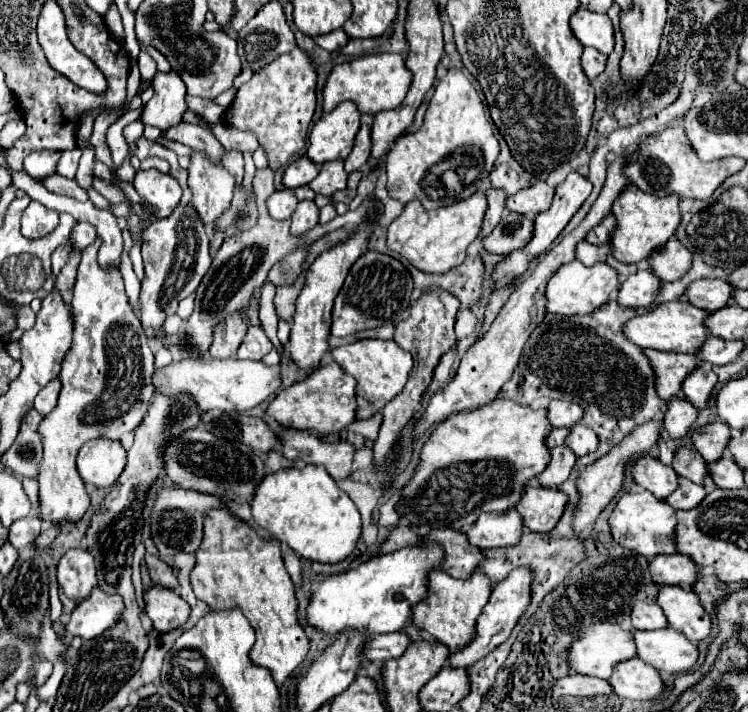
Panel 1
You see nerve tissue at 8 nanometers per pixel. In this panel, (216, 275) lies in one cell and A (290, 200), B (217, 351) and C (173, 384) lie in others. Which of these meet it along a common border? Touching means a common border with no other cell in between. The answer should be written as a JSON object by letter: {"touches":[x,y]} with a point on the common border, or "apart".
{"A":{"touches":[269,212]},"B":{"touches":[219,324]},"C":{"touches":[192,359]}}

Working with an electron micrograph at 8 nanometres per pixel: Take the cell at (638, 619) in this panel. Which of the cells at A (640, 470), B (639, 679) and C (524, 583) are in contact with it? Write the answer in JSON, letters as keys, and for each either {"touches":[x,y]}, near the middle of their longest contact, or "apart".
{"A":"apart","B":"apart","C":"apart"}

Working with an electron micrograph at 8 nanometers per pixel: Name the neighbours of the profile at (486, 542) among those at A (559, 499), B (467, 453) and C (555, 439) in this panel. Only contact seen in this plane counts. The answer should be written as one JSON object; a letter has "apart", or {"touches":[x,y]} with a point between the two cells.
{"A":{"touches":[521,516]},"B":{"touches":[493,512]},"C":"apart"}

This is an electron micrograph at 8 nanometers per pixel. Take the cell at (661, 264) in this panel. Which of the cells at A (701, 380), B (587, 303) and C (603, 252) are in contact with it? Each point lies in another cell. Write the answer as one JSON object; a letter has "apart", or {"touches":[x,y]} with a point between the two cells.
{"A":"apart","B":"apart","C":"apart"}

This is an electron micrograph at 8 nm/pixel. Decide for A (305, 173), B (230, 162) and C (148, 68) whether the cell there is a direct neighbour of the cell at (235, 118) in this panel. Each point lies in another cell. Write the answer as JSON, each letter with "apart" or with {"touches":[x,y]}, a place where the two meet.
{"A":{"touches":[292,159]},"B":"apart","C":"apart"}

